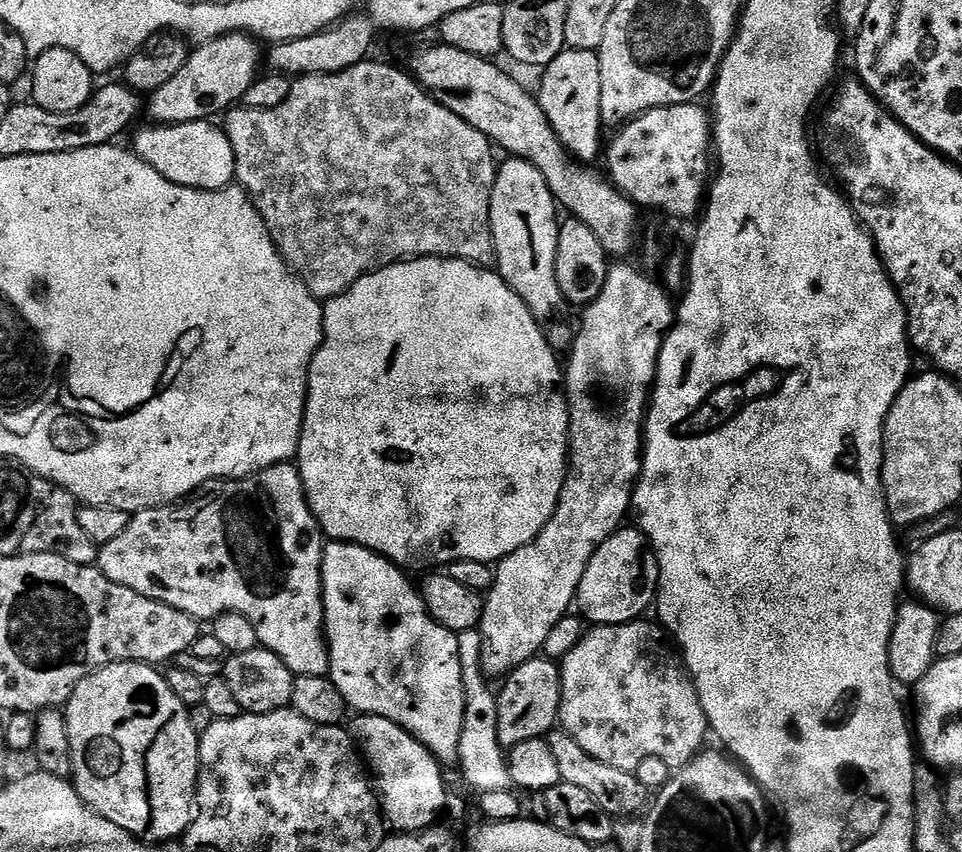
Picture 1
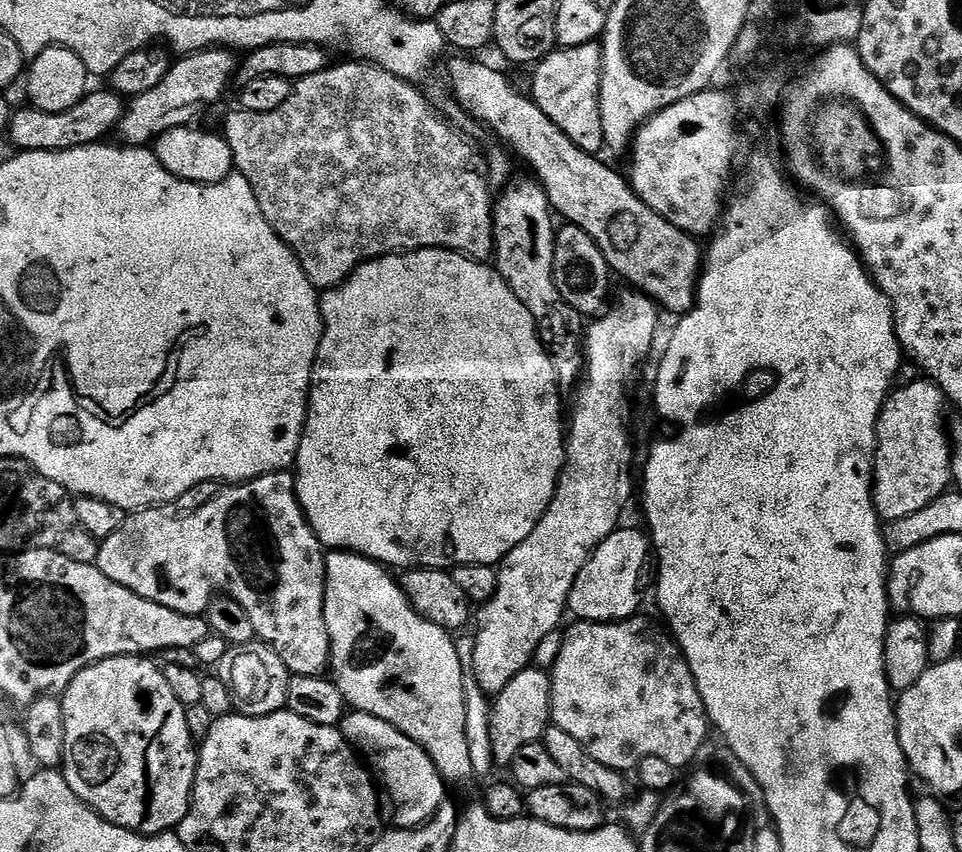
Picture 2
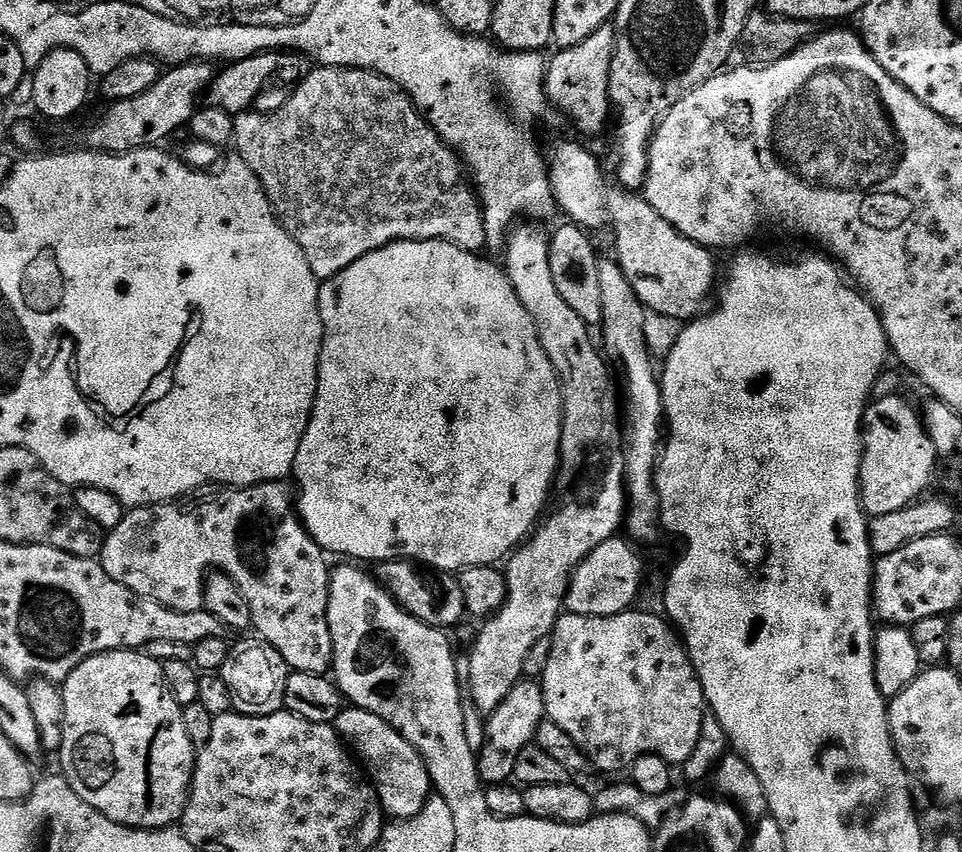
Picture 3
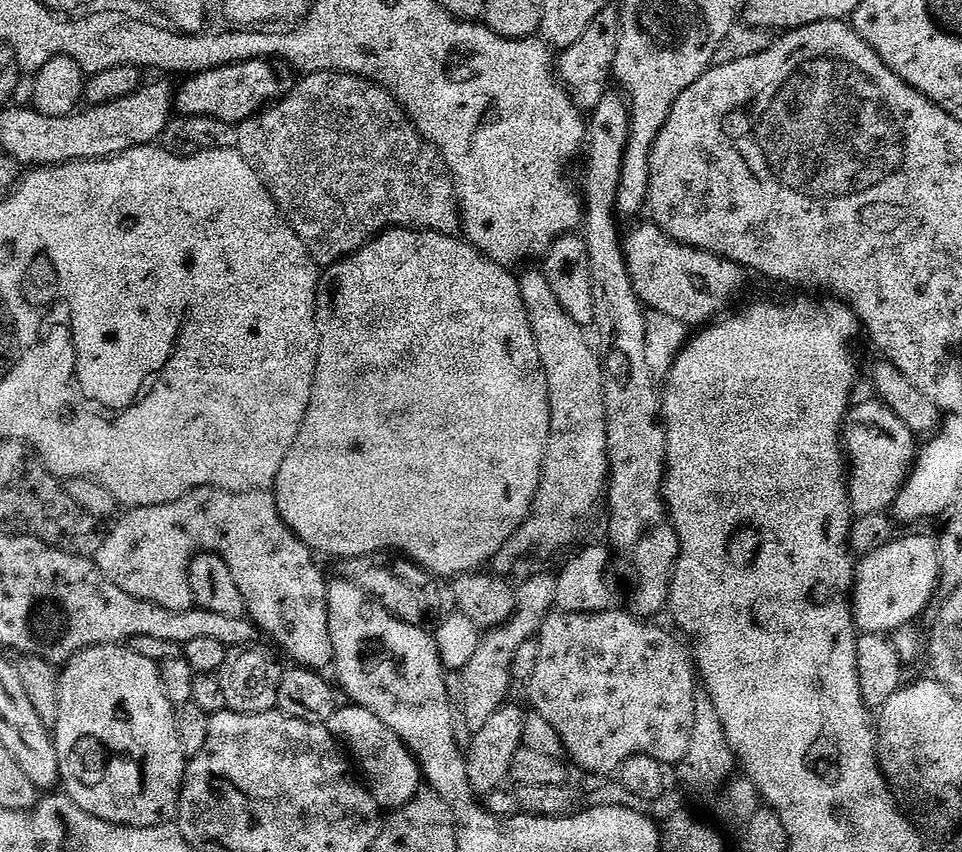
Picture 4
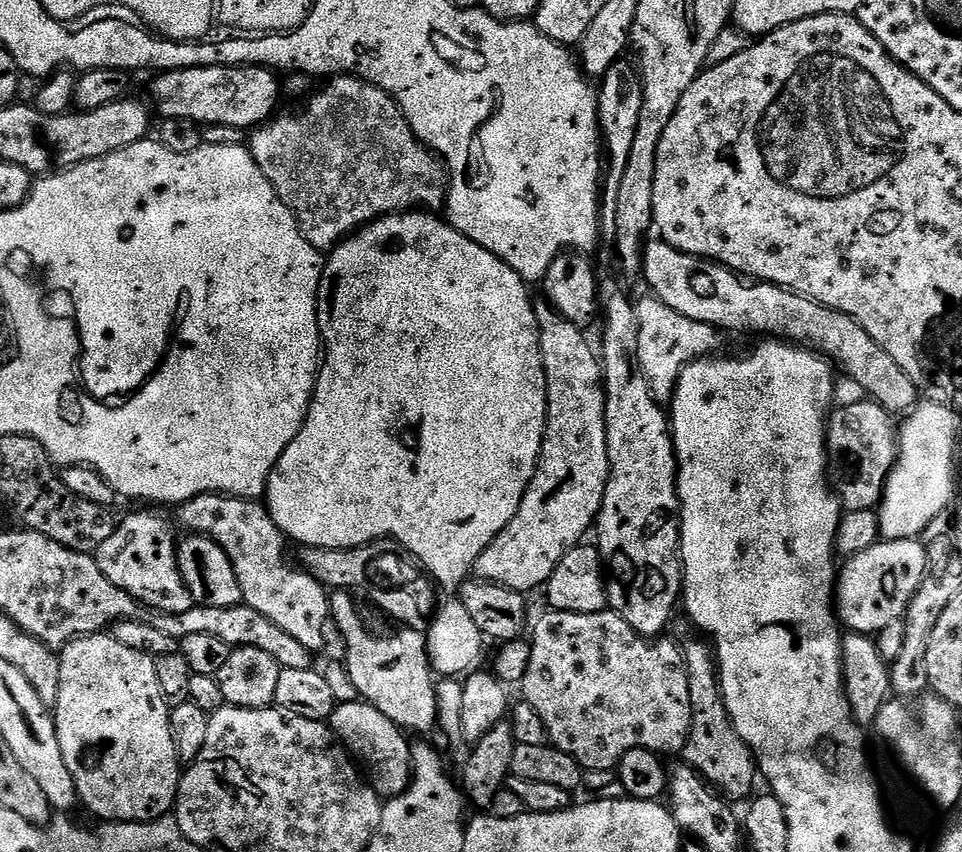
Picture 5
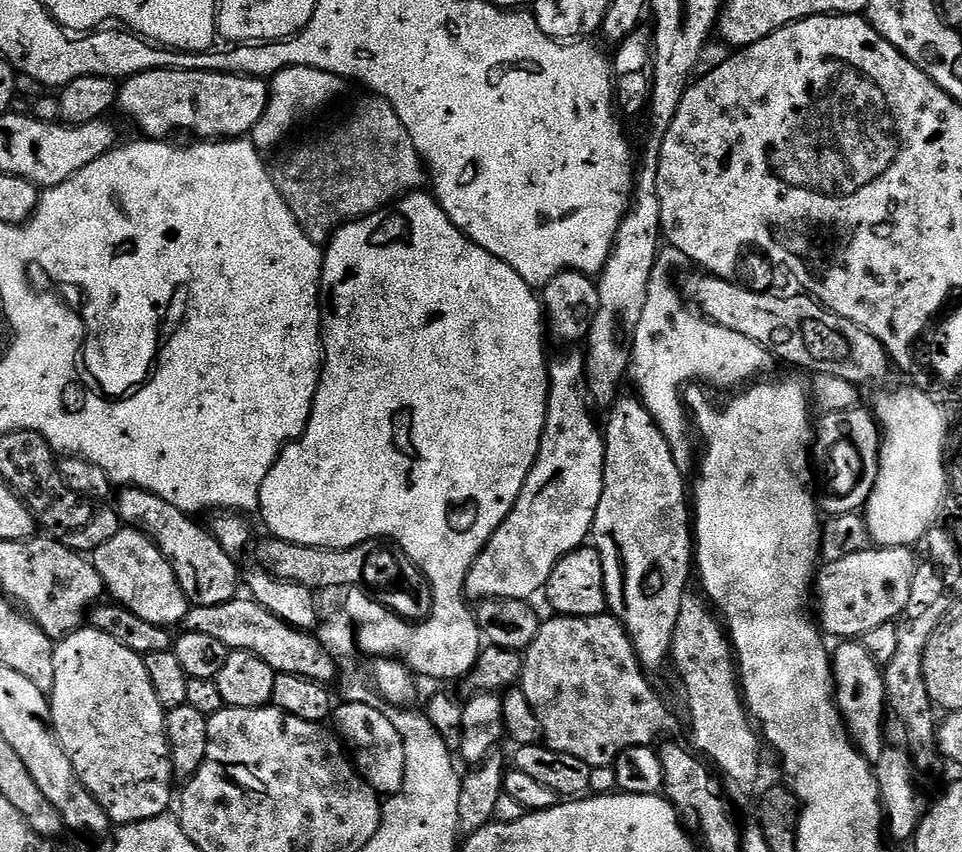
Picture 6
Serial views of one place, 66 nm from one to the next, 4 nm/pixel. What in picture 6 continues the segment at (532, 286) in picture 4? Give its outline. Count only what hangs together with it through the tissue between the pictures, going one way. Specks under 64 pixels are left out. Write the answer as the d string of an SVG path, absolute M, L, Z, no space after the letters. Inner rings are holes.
M568 350L565 356L553 359L548 366L548 417L542 430L540 449L534 466L518 494L518 502L506 514L502 526L494 530L490 542L478 554L474 566L464 583L464 594L469 601L515 600L531 601L535 592L543 593L548 587L554 566L566 558L575 548L585 547L592 535L594 518L598 514L598 502L602 502L604 489L604 434L601 425L592 417L586 360L576 350Z

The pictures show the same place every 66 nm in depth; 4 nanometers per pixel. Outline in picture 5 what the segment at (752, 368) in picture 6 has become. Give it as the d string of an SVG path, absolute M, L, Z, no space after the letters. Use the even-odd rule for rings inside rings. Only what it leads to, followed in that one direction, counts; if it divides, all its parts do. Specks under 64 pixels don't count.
M651 294L645 296L646 298L638 300L636 304L640 322L637 360L651 386L651 392L657 400L666 402L675 392L677 378L684 366L715 353L712 351L717 348L721 335L709 324L694 322L693 319L678 314L676 310L672 310L655 296Z

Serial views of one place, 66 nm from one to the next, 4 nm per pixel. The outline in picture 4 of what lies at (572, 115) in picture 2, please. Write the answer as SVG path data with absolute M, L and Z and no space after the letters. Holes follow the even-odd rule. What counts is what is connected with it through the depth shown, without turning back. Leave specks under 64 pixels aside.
M613 6L602 10L602 14L598 14L598 18L590 22L586 34L582 34L578 42L574 42L574 46L563 49L559 53L558 68L562 73L563 83L583 109L596 109L602 102L604 93L609 91L610 81L614 76L612 67L618 54L620 31L623 26L622 12L619 7Z

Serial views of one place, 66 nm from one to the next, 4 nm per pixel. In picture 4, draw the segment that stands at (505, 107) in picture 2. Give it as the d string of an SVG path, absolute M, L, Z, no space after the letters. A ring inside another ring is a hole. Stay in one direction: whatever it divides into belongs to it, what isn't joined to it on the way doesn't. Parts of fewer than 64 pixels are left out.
M655 222L647 223L638 225L624 236L630 278L645 309L670 315L687 326L704 326L719 317L719 312L730 307L732 299L743 290L745 269L732 260L670 238Z

